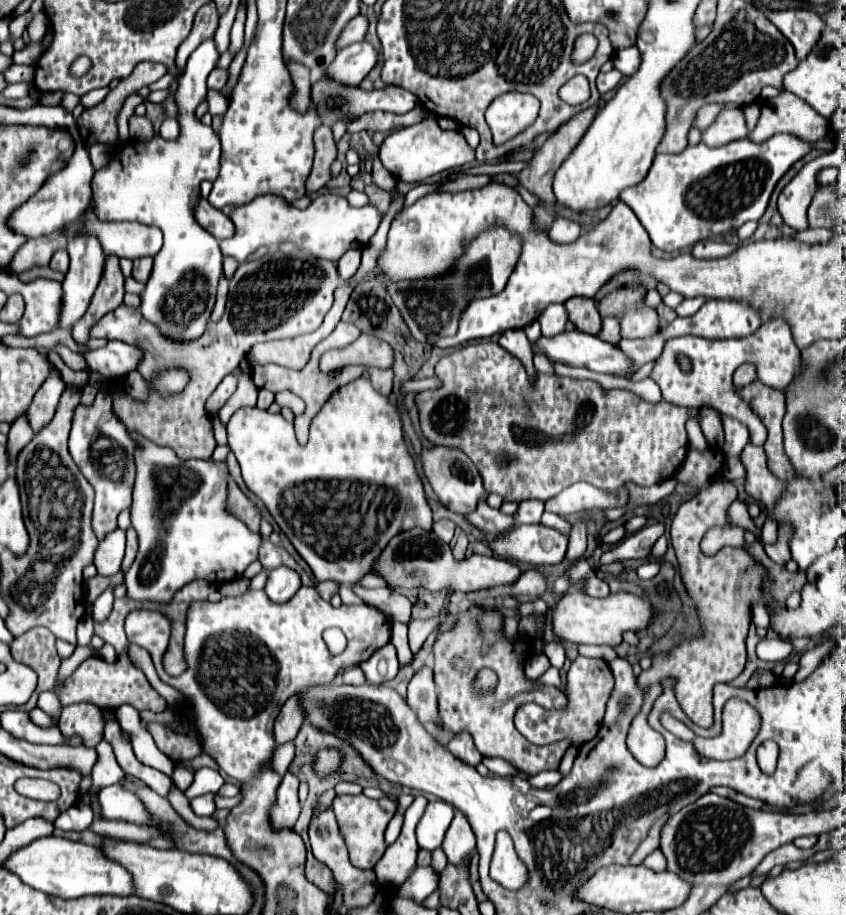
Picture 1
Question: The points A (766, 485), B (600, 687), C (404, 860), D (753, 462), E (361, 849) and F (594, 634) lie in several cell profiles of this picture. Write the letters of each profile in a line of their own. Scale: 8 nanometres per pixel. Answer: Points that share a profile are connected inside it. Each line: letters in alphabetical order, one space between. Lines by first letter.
A D
B
C
E
F

